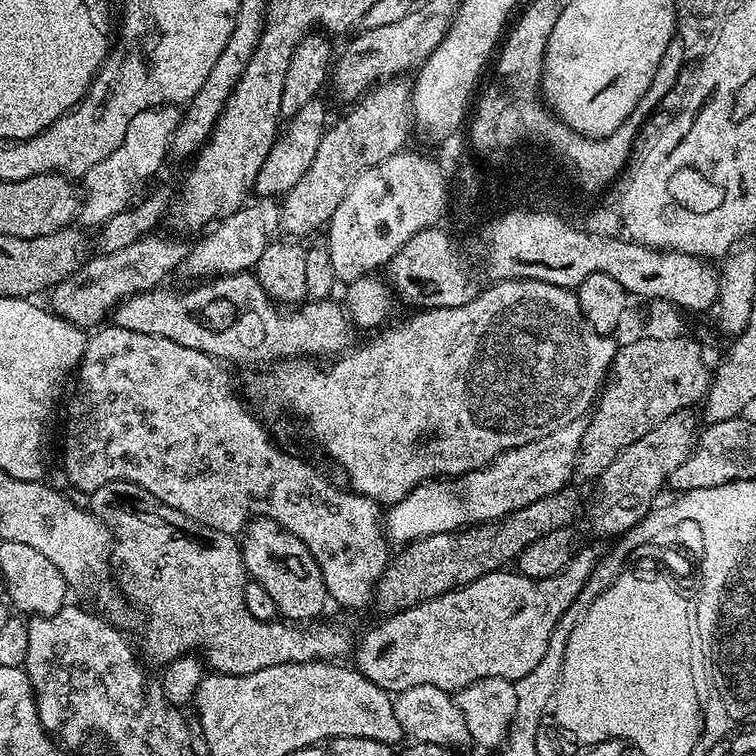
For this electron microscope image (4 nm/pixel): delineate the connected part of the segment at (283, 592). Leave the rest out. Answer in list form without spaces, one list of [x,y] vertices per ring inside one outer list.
[[[253,518],[248,521],[239,545],[245,573],[269,592],[270,598],[274,598],[277,613],[285,621],[312,622],[321,617],[318,615],[323,612],[324,603],[329,603],[330,597],[326,582],[322,582],[318,562],[314,562],[314,554],[310,554],[302,538],[298,538],[278,522]]]

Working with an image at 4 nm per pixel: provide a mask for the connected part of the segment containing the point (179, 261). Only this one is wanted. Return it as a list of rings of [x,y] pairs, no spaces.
[[[156,235],[144,236],[114,254],[93,255],[81,268],[74,270],[74,274],[70,274],[51,289],[51,311],[78,328],[92,330],[103,325],[110,313],[129,296],[161,287],[165,283],[164,278],[184,263],[186,245],[172,236]]]

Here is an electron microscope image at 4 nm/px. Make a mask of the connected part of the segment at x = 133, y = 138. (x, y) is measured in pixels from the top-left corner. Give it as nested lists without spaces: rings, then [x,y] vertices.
[[[161,106],[159,108],[147,108],[142,114],[134,114],[130,118],[130,126],[126,126],[126,134],[114,150],[114,154],[106,154],[102,162],[90,166],[82,177],[82,203],[78,213],[81,225],[99,226],[105,224],[114,214],[118,214],[123,208],[129,207],[133,201],[132,195],[136,187],[143,180],[148,180],[164,164],[164,159],[169,159],[168,147],[172,141],[172,131],[178,126],[181,109],[176,106]]]

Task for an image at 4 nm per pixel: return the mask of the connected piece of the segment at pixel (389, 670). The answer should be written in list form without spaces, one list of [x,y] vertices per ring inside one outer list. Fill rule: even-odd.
[[[584,550],[577,551],[576,555],[572,557],[571,564],[568,565],[564,571],[558,573],[556,576],[550,578],[530,578],[524,576],[518,570],[501,570],[499,572],[491,572],[482,578],[478,578],[469,584],[463,584],[460,588],[455,588],[453,592],[447,592],[441,596],[436,596],[433,600],[427,600],[421,604],[415,604],[412,608],[407,608],[401,612],[391,613],[384,621],[381,622],[377,628],[372,628],[365,634],[354,648],[354,667],[361,672],[370,682],[376,683],[382,690],[389,694],[397,694],[402,691],[410,690],[411,687],[422,686],[429,684],[430,686],[440,687],[442,690],[456,694],[461,688],[470,686],[471,683],[478,682],[482,678],[504,678],[510,681],[521,680],[526,678],[526,674],[530,674],[530,670],[534,670],[534,666],[538,666],[546,654],[547,648],[550,646],[550,638],[554,634],[554,630],[558,626],[558,622],[562,618],[562,614],[566,614],[577,603],[580,592],[590,577],[592,577],[592,569],[596,567],[598,557],[592,552],[584,552]]]

